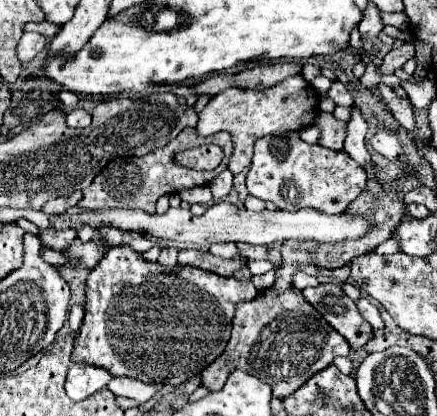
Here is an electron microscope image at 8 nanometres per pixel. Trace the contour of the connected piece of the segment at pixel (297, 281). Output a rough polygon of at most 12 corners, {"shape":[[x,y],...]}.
{"shape":[[296,272],[292,286],[304,290],[308,286],[318,286],[318,278]]}

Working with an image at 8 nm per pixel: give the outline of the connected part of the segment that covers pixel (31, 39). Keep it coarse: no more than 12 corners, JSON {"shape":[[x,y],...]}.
{"shape":[[24,32],[16,48],[22,64],[34,60],[46,38],[38,32]]}

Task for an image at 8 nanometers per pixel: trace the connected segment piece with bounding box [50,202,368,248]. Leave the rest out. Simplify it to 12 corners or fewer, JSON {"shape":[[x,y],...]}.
{"shape":[[228,202],[50,216],[54,230],[118,228],[208,248],[214,242],[340,242],[366,218],[318,210],[250,212]]}

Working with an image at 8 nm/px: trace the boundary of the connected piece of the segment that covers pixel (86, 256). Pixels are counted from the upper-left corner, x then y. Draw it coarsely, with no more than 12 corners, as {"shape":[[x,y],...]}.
{"shape":[[80,240],[66,252],[72,264],[90,270],[106,254],[106,246]]}

